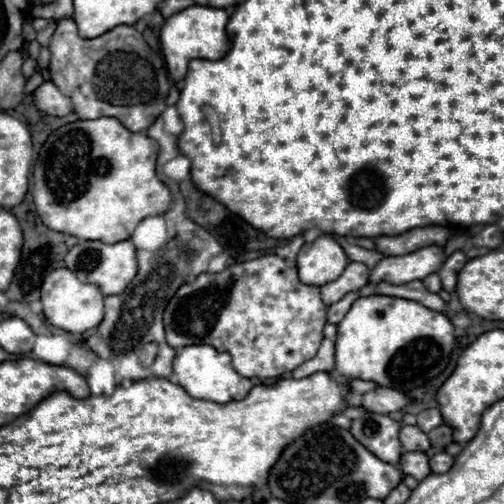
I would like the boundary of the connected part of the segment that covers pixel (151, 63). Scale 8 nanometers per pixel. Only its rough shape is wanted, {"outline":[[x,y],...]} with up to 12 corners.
{"outline":[[58,23],[52,83],[80,119],[144,131],[166,109],[164,61],[134,27],[82,39]]}

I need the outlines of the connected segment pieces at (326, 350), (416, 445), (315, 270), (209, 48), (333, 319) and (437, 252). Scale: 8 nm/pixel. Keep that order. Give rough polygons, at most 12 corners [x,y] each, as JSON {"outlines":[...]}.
{"outlines":[[[324,339],[316,357],[292,371],[294,379],[334,371],[334,339]],[[400,425],[398,437],[404,451],[426,451],[426,433],[416,425]],[[332,235],[298,251],[298,279],[338,279],[348,257]],[[192,5],[172,15],[160,45],[174,81],[192,59],[230,51],[224,9]],[[360,291],[348,293],[344,299],[328,307],[328,323],[340,323],[352,307]],[[430,245],[382,257],[370,283],[424,279],[444,263],[444,247]]]}

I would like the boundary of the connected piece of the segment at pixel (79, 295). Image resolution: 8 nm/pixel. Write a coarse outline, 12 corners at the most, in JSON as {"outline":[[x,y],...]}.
{"outline":[[66,267],[42,283],[44,317],[78,335],[104,317],[104,295]]}

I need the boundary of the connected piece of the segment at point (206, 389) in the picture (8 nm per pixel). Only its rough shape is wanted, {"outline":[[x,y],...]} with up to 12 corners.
{"outline":[[190,345],[174,359],[178,383],[196,399],[244,399],[252,381],[230,355]]}

